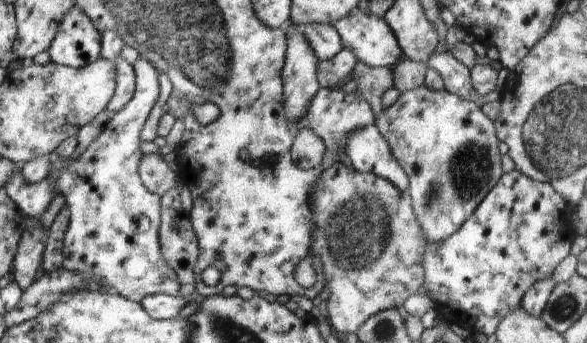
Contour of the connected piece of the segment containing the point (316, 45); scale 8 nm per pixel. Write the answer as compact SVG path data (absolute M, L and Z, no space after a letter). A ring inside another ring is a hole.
M305 24L301 31L319 60L331 59L343 49L342 39L331 24Z

